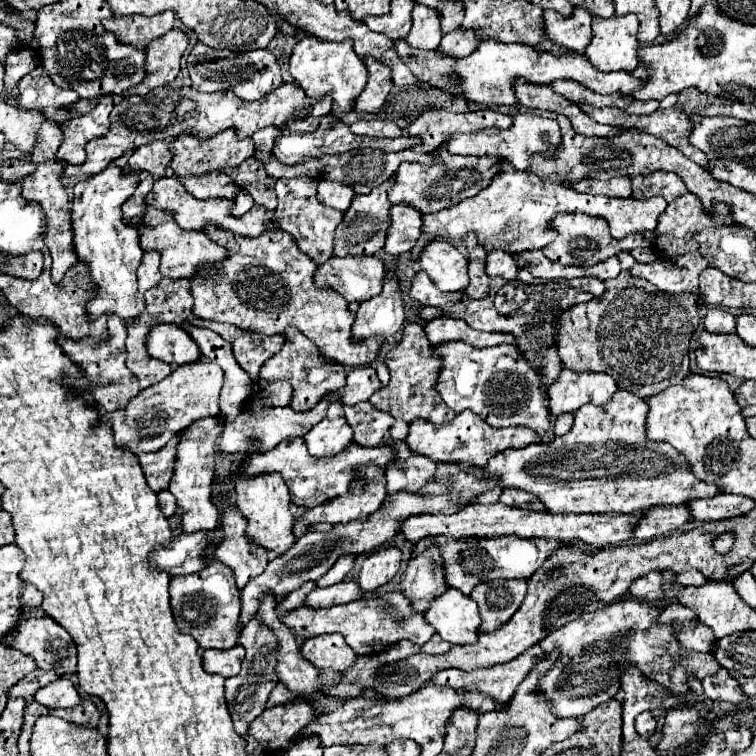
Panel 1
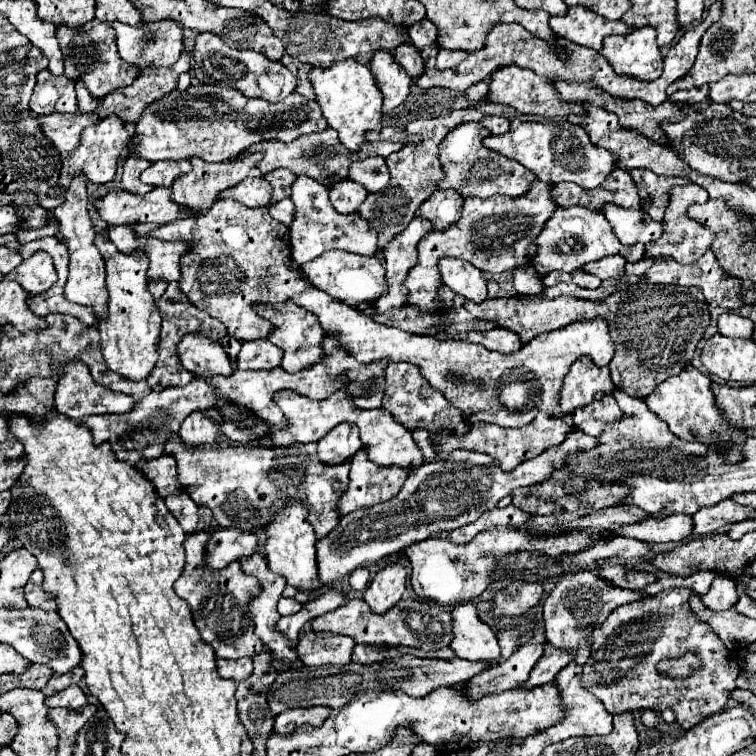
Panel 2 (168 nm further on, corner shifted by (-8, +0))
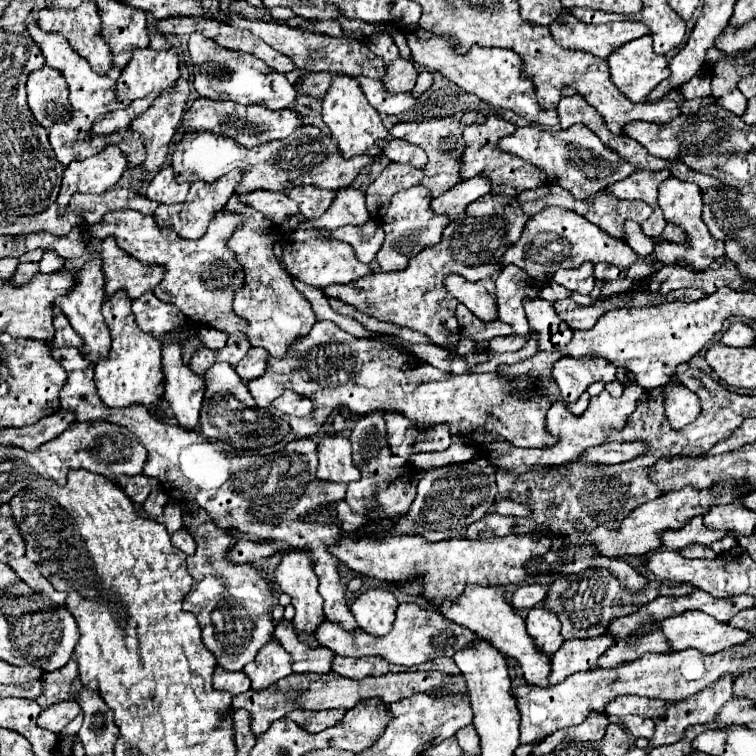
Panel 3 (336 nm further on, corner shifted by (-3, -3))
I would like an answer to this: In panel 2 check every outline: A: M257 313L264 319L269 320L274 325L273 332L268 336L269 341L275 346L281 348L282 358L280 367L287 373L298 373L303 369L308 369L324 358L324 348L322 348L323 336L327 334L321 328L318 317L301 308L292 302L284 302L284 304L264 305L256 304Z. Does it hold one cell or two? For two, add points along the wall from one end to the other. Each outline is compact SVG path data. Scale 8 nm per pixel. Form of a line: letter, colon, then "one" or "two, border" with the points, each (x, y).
A: one

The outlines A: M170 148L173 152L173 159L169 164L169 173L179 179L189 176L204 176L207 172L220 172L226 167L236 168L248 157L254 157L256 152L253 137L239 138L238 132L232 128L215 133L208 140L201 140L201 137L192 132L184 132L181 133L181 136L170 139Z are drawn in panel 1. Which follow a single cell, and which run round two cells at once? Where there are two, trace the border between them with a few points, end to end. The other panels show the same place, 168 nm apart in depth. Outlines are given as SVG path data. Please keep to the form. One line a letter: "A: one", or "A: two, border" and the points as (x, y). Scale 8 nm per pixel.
A: one

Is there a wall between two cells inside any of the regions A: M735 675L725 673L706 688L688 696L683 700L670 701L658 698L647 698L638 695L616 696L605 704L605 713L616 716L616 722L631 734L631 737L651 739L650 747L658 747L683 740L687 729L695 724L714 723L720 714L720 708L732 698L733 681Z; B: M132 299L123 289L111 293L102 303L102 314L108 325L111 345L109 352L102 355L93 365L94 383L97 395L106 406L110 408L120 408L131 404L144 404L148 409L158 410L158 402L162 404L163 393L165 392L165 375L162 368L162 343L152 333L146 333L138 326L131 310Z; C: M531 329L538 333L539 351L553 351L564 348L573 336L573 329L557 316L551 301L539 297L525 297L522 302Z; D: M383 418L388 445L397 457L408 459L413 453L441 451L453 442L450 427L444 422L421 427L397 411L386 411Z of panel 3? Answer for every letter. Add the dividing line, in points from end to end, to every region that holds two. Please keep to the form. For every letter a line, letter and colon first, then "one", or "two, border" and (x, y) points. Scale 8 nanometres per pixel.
A: two, border (621, 721), (627, 714), (648, 717), (654, 723), (654, 734), (650, 738)
B: one
C: one
D: one

